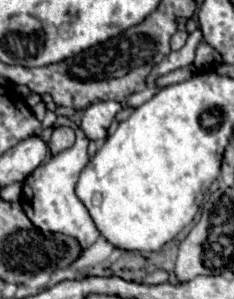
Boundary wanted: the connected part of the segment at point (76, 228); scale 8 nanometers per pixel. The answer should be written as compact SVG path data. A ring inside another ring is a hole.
M58 116L52 128L56 128L56 126L70 126L70 128L74 128L76 142L74 142L72 148L68 148L68 150L52 156L50 162L40 164L36 168L36 172L32 172L26 178L24 188L22 188L22 200L20 202L24 206L26 216L32 220L32 224L40 229L42 233L68 234L68 236L76 238L82 248L88 248L88 246L92 246L98 240L100 232L98 232L92 216L88 214L86 206L82 204L82 200L76 196L74 188L76 188L76 182L78 182L80 172L88 164L88 152L86 152L86 148L88 148L88 142L90 140L84 136L84 132L78 128L78 124L74 124L66 116Z

